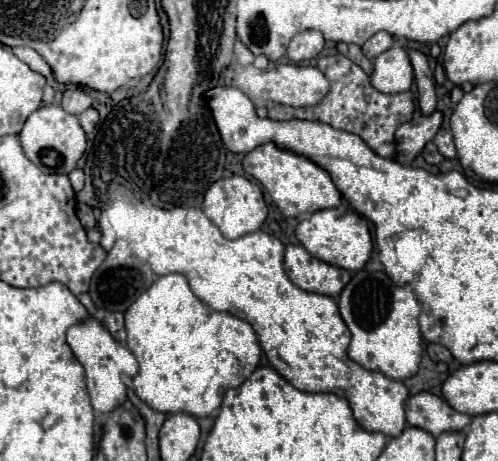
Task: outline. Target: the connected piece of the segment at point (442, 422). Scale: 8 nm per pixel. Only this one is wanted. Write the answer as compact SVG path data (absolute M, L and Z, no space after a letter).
M418 392L406 398L406 422L416 428L424 428L434 436L448 430L464 430L470 424L470 416L456 412L444 398L432 392Z

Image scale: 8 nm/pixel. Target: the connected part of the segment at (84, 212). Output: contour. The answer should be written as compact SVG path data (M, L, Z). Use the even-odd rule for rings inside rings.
M78 204L78 216L80 216L80 222L84 224L86 230L90 230L90 228L96 226L96 218L94 218L90 206L86 206L86 204Z

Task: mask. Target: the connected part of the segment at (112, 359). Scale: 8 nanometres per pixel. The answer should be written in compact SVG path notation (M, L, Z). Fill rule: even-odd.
M88 318L82 324L68 328L66 340L68 340L74 356L80 360L80 364L86 370L86 386L88 386L88 394L92 400L92 408L104 422L106 418L110 418L110 414L118 406L122 406L126 402L128 394L126 394L126 382L122 382L122 372L124 372L124 376L134 378L138 374L138 362L132 356L132 352L126 350L122 344L118 344L96 318Z

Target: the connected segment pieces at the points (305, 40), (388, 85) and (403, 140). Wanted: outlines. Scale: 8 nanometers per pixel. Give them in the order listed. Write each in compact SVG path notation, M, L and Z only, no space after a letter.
M306 30L306 32L298 32L290 46L286 56L290 58L290 62L304 62L304 60L312 60L316 58L324 48L324 36L318 30Z
M394 46L382 52L374 60L374 72L370 78L372 78L372 86L380 92L396 94L410 90L414 72L406 50L402 46Z
M434 110L432 114L414 114L414 118L406 124L402 124L396 130L396 142L398 142L398 160L400 162L412 162L416 154L424 148L426 142L430 142L440 124L442 124L442 112Z

